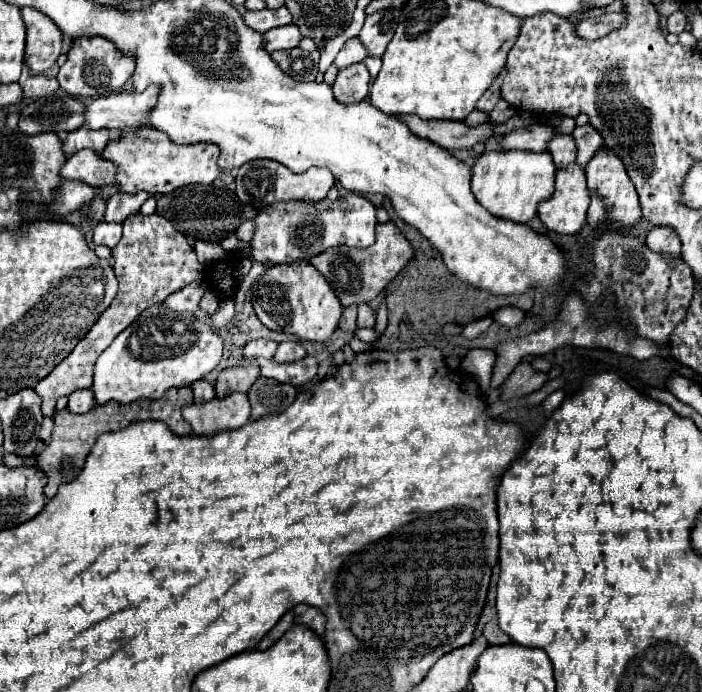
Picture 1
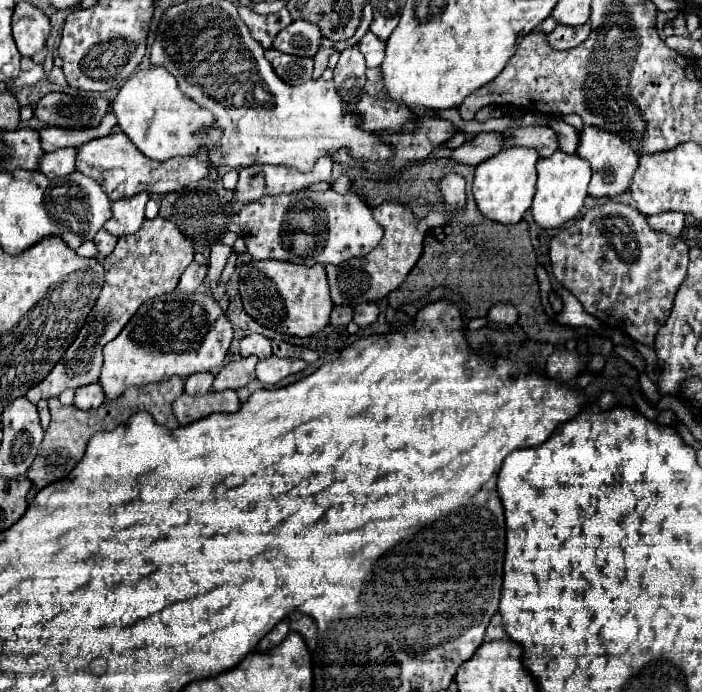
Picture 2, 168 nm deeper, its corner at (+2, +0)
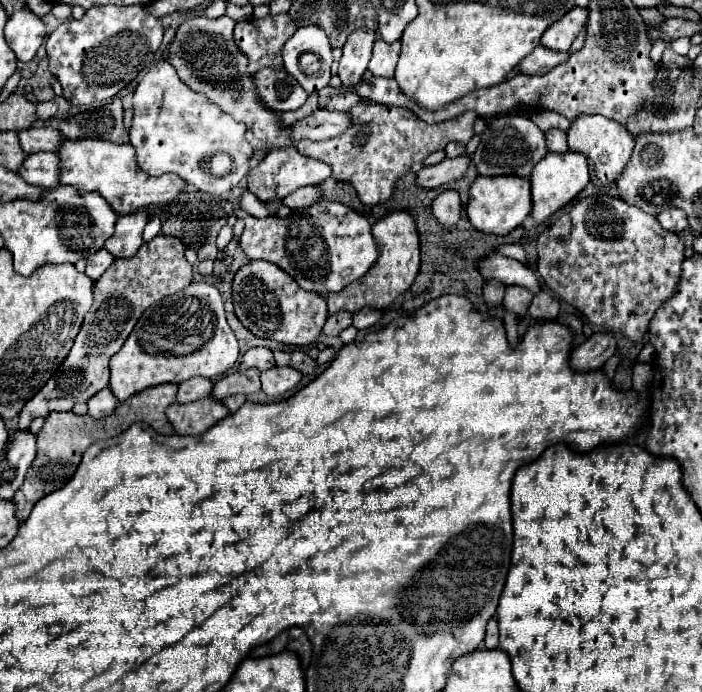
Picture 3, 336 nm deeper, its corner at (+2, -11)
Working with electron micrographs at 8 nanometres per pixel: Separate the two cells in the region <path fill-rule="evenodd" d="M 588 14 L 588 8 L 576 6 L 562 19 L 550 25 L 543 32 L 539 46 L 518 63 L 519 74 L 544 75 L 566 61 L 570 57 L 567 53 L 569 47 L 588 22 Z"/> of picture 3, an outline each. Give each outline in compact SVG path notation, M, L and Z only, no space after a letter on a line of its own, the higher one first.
M573 7L567 15L550 25L540 39L540 45L551 51L567 52L584 24L588 22L588 8Z
M540 45L526 55L522 62L518 63L519 74L538 76L544 75L559 64L566 61L570 55L567 52L551 51L551 48Z

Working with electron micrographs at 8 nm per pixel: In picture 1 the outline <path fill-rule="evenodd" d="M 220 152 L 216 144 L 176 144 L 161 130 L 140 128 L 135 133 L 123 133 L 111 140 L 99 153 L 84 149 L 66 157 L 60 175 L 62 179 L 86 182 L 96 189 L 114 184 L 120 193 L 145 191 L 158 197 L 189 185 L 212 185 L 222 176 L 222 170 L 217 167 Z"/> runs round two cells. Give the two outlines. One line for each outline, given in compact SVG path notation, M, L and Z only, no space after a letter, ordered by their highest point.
M148 127L140 128L135 133L121 134L108 142L99 152L99 156L114 164L116 169L114 186L118 192L135 194L145 191L150 196L158 197L189 185L212 185L222 176L222 170L217 167L217 157L220 152L216 144L176 144L166 136L165 132Z
M84 149L66 157L60 175L62 179L86 182L97 189L114 184L116 169L112 162L101 158L98 152Z

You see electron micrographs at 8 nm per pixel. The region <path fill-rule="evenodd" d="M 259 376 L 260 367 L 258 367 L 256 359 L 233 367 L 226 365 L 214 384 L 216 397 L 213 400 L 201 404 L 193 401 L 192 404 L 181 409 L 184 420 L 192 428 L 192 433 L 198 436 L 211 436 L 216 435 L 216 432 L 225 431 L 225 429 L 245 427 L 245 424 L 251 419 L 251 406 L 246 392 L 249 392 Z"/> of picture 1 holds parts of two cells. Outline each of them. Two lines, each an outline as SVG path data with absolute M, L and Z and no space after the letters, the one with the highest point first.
M256 359L233 367L226 365L214 384L216 397L224 398L232 392L249 392L259 376L260 367Z
M232 392L224 398L192 404L181 409L183 418L198 436L216 435L225 429L245 427L251 419L251 406L246 393Z

